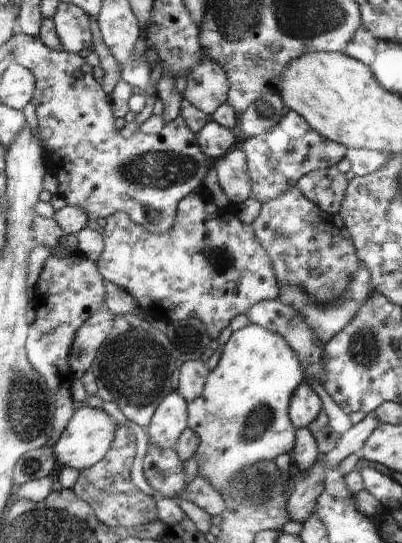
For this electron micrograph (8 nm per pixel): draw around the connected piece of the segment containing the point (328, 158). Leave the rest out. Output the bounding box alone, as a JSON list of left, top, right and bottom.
[242,111,347,205]

